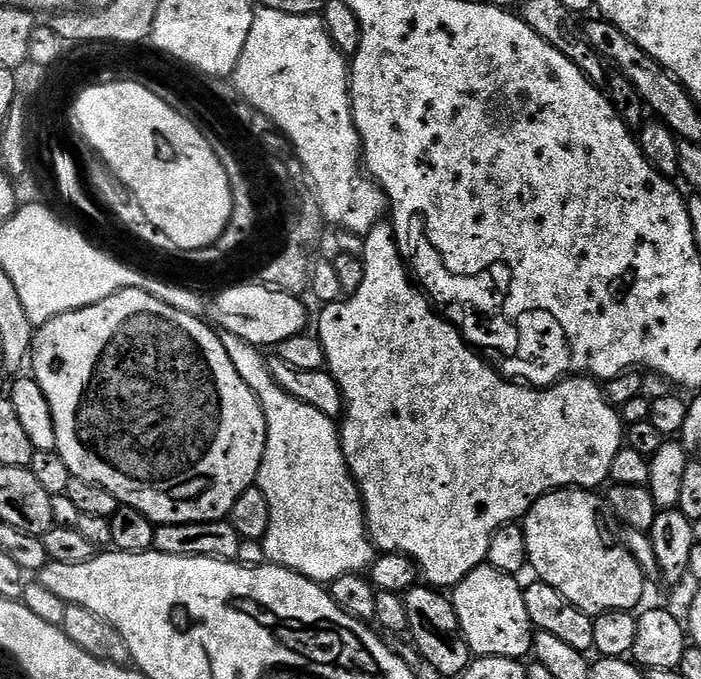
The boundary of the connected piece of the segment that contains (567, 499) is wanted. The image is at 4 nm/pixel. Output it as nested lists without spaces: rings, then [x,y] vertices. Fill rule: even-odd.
[[[558,488],[532,501],[532,509],[522,520],[528,564],[543,583],[554,586],[586,613],[639,609],[644,572],[631,550],[612,533],[614,517],[605,497],[596,495],[600,494],[587,488]]]

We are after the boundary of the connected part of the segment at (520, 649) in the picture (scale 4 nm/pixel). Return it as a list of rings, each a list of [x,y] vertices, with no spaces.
[[[485,562],[470,570],[462,582],[451,589],[450,599],[460,623],[464,640],[473,657],[510,658],[520,660],[532,650],[534,629],[526,614],[524,588],[515,575],[493,568]]]

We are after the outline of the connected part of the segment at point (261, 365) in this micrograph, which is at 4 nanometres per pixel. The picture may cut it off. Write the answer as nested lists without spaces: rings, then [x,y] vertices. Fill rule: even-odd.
[[[229,332],[223,333],[222,339],[226,354],[230,354],[230,362],[234,362],[234,370],[238,370],[242,382],[246,382],[246,386],[250,386],[252,393],[260,399],[268,427],[266,450],[256,476],[256,484],[270,506],[270,526],[262,541],[265,561],[288,568],[310,578],[315,584],[325,586],[343,576],[367,573],[378,552],[366,535],[364,505],[352,473],[348,470],[348,463],[344,461],[337,421],[281,390],[267,368],[265,357],[260,357],[262,352],[257,345],[248,344]]]

